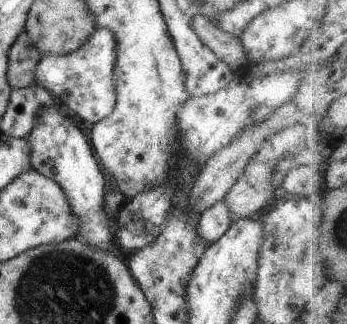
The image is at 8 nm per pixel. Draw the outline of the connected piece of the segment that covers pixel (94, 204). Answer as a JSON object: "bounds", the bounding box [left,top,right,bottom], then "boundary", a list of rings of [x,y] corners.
{"bounds":[26,106,115,249],"boundary":[[[51,106],[41,110],[32,131],[26,135],[31,167],[45,177],[53,178],[63,188],[72,212],[78,217],[76,235],[86,236],[87,243],[93,243],[93,247],[111,249],[115,243],[115,232],[105,210],[105,177],[99,171],[96,154],[91,151],[91,144],[81,132],[80,125],[76,126],[71,118],[61,115],[58,109],[59,106]]]}

